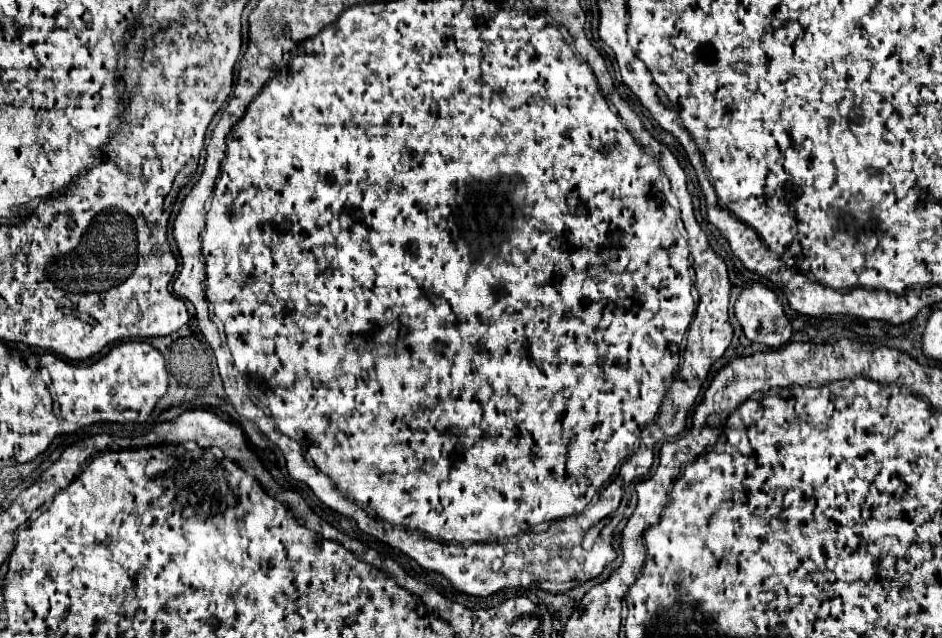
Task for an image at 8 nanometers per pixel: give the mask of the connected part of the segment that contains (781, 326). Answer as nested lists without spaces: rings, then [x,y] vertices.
[[[746,281],[746,283],[744,283],[744,289],[742,289],[742,293],[738,295],[738,299],[736,299],[736,303],[734,303],[734,313],[736,313],[738,323],[742,325],[744,335],[746,335],[750,341],[764,343],[764,345],[768,345],[768,347],[778,349],[780,345],[784,345],[784,343],[792,337],[790,321],[786,319],[784,309],[782,309],[778,297],[776,297],[766,285],[758,283],[758,281]]]

